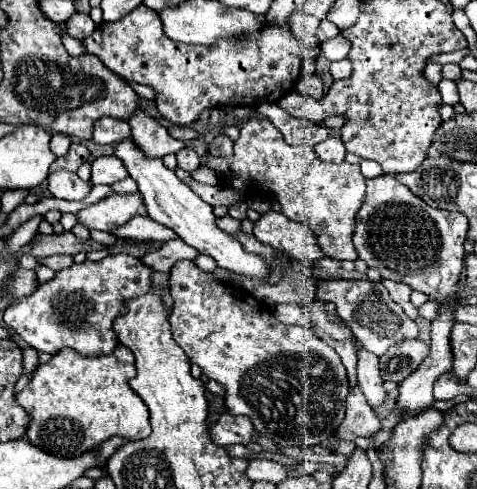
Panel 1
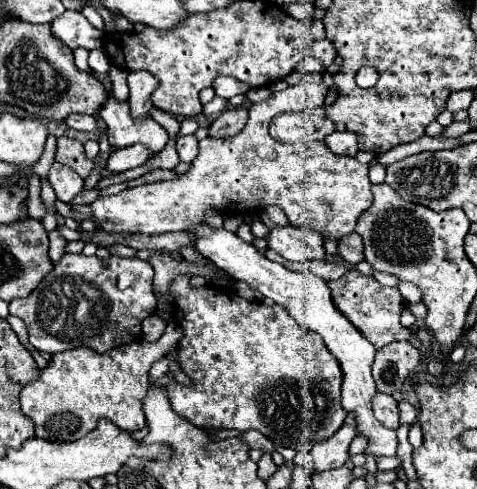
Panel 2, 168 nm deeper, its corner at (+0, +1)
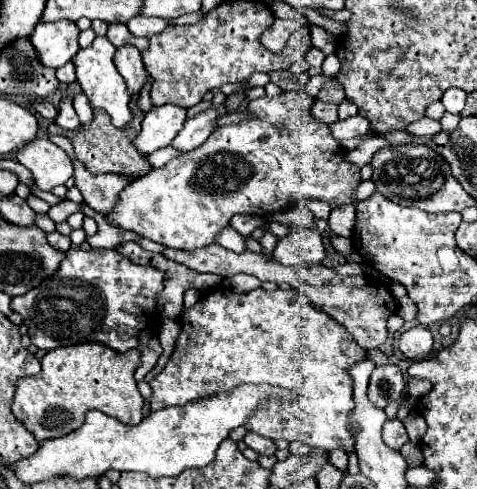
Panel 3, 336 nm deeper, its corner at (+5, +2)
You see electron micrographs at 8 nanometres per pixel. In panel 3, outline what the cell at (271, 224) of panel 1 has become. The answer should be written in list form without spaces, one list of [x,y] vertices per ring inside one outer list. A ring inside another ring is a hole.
[[[304,227],[292,229],[286,237],[278,239],[274,259],[282,265],[320,263],[324,259],[324,243],[320,233]]]

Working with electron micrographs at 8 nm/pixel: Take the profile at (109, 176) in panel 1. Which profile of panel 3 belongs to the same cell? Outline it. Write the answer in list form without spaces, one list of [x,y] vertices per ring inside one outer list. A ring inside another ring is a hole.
[[[162,105],[154,107],[146,113],[142,121],[142,131],[132,141],[138,153],[150,155],[162,147],[168,147],[176,133],[182,129],[186,121],[186,109],[178,105]]]

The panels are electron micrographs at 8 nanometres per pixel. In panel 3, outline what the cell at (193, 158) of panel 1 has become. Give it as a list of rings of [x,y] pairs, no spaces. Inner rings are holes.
[[[206,109],[200,115],[196,115],[194,119],[188,119],[184,123],[182,131],[172,139],[172,147],[178,149],[180,153],[194,151],[196,147],[200,147],[214,131],[216,117],[218,117],[218,113],[214,109]]]

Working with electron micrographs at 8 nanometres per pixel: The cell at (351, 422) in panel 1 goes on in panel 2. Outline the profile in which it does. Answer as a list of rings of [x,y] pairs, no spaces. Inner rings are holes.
[[[347,418],[339,434],[333,434],[331,438],[319,442],[311,450],[313,472],[325,472],[343,466],[349,460],[349,444],[353,438],[355,438],[355,430],[351,430],[351,418]]]

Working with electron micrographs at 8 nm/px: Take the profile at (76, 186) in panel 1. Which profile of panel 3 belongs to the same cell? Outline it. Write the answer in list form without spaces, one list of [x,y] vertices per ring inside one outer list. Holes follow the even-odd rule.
[[[34,139],[18,151],[18,161],[32,171],[38,189],[52,191],[74,177],[70,157],[50,139]]]

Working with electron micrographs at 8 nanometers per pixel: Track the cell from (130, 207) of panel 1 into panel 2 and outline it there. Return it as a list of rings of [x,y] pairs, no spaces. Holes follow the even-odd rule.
[[[301,82],[297,86],[289,86],[281,92],[273,92],[267,100],[251,104],[249,108],[249,120],[245,128],[233,136],[233,138],[211,138],[199,142],[199,156],[191,162],[191,170],[173,178],[173,180],[161,180],[161,182],[149,182],[141,186],[127,188],[119,194],[97,198],[91,208],[93,216],[99,222],[99,228],[105,232],[127,232],[127,234],[165,234],[165,232],[187,232],[193,230],[197,224],[205,224],[205,212],[209,208],[219,212],[247,212],[247,210],[261,210],[265,206],[277,204],[291,224],[305,226],[319,230],[323,236],[343,238],[355,230],[357,218],[367,210],[373,202],[371,194],[371,182],[369,182],[369,166],[357,162],[351,156],[341,156],[329,150],[325,140],[313,142],[313,144],[296,144],[308,140],[297,140],[293,144],[281,144],[275,142],[269,136],[269,122],[277,112],[291,112],[291,108],[317,108],[323,106],[327,96],[327,86],[323,82]]]

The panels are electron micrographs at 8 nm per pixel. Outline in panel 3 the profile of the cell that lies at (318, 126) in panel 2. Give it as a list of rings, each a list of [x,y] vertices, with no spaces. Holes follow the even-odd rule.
[[[316,101],[316,105],[312,105],[310,115],[314,121],[320,121],[324,125],[330,125],[338,119],[338,106],[332,103],[322,103]]]

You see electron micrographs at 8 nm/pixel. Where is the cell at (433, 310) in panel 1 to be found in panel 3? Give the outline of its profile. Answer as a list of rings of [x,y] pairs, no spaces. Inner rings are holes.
[[[402,297],[398,301],[398,315],[404,319],[404,321],[414,321],[416,319],[416,305],[408,299],[408,297]]]

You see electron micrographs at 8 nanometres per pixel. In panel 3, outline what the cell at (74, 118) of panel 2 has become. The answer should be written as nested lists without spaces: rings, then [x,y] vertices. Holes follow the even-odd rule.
[[[48,101],[34,103],[34,109],[36,109],[42,117],[46,117],[46,119],[50,119],[50,121],[54,121],[54,119],[58,117],[58,109],[56,109],[52,103],[48,103]]]

